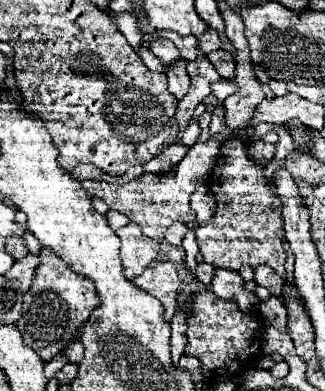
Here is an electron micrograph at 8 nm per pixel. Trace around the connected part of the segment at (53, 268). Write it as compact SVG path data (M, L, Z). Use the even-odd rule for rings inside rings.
M42 248L38 252L40 264L36 268L30 290L24 294L22 318L18 320L18 330L22 330L24 342L44 360L52 360L74 336L74 330L82 326L94 308L98 308L100 298L94 290L94 282L86 276L74 274L66 262L54 254L50 248Z

